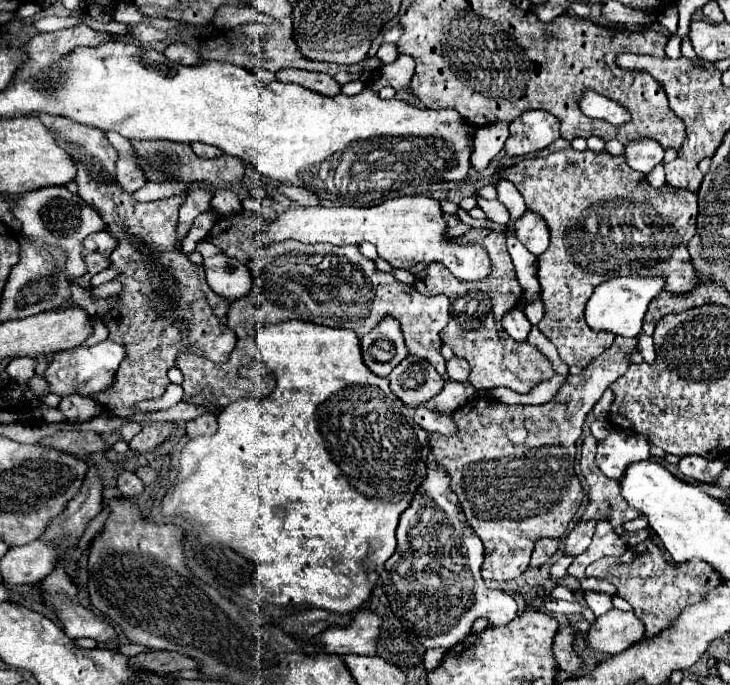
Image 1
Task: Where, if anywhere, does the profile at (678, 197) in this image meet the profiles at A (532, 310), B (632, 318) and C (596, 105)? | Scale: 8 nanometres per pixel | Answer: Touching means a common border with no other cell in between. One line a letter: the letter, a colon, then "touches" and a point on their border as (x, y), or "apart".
A: touches (543, 312)
B: touches (605, 281)
C: apart

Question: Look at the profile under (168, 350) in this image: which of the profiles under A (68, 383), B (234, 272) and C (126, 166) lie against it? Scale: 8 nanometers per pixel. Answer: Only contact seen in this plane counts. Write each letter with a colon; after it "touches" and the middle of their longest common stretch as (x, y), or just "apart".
A: touches (118, 366)
B: touches (210, 287)
C: touches (115, 165)

